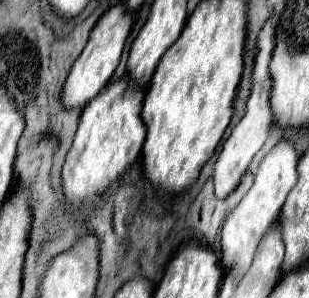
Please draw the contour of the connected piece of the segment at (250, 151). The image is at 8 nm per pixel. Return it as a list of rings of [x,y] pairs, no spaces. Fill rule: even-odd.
[[[270,17],[266,21],[266,25],[262,27],[260,35],[258,35],[258,43],[256,43],[256,65],[254,65],[254,77],[252,77],[252,91],[246,103],[246,113],[242,117],[242,121],[232,129],[230,137],[226,139],[226,143],[222,145],[222,151],[218,155],[218,161],[214,165],[214,193],[218,199],[226,199],[240,183],[242,175],[246,173],[252,157],[258,153],[258,149],[264,145],[270,125],[272,125],[272,109],[270,109],[270,73],[268,73],[268,65],[270,65],[270,57],[274,51],[274,41],[276,41],[276,17]]]

